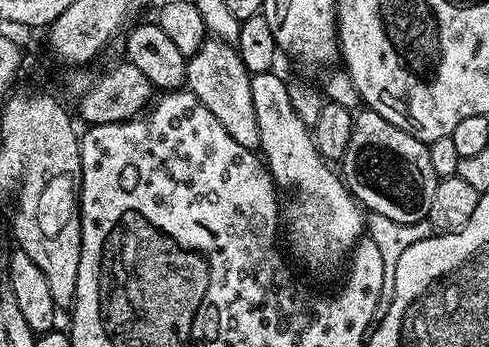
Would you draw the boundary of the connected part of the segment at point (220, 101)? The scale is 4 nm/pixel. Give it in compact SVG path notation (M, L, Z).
M206 38L205 43L188 56L185 64L185 87L219 120L219 125L249 151L261 146L259 121L255 121L255 101L251 101L251 72L243 65L236 46L221 39Z

